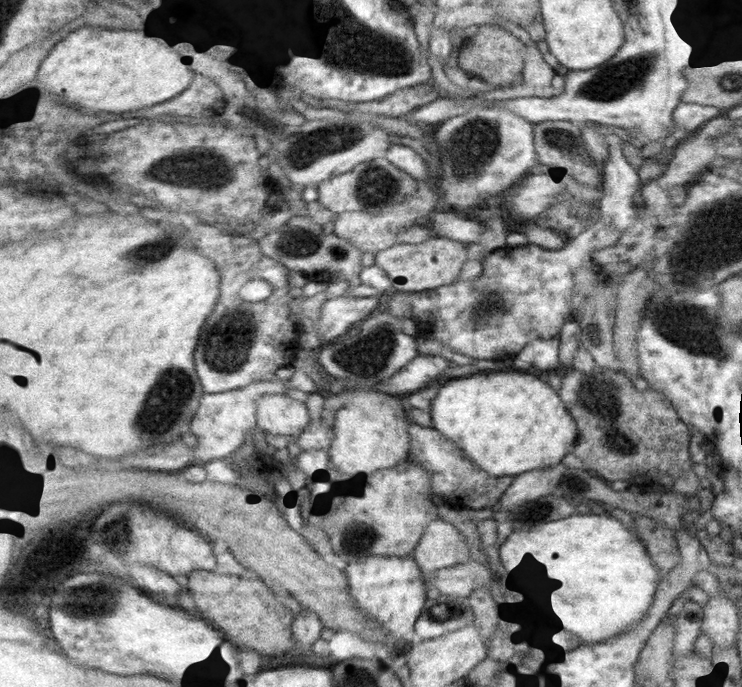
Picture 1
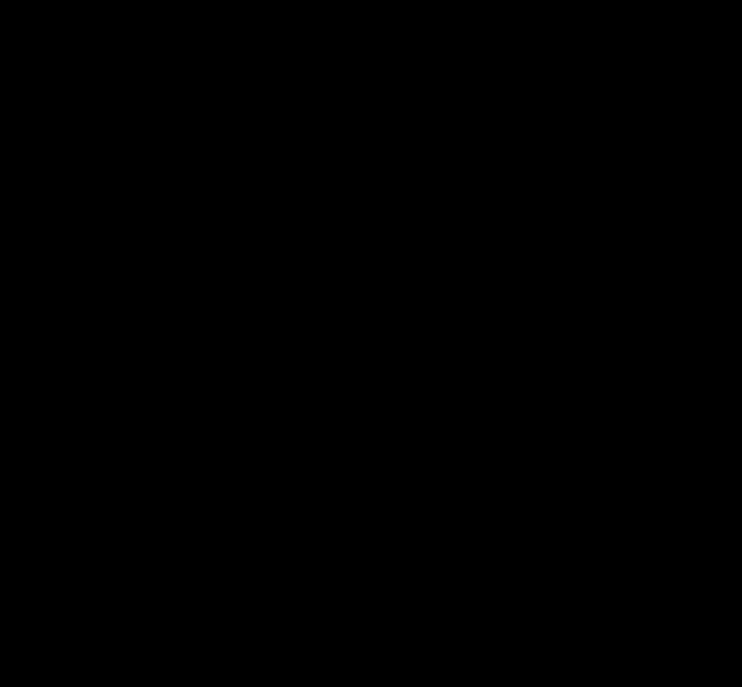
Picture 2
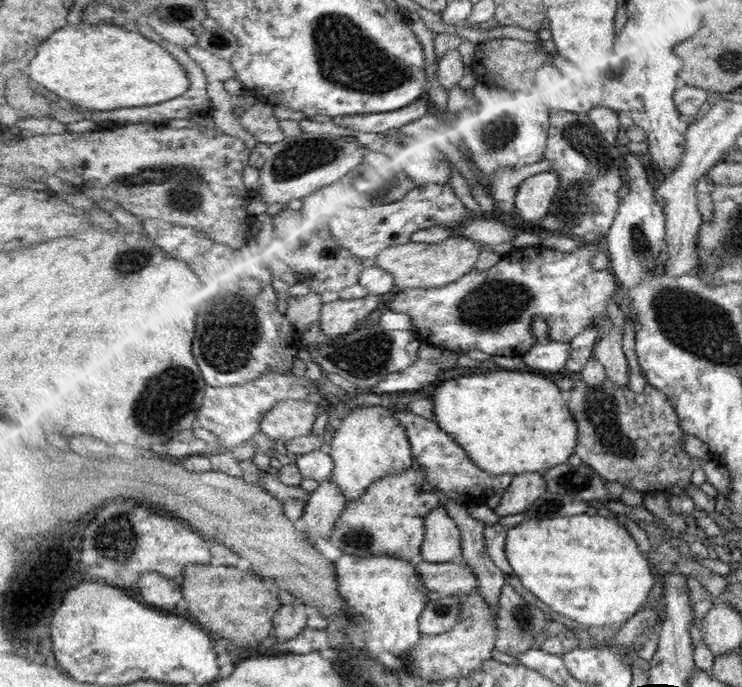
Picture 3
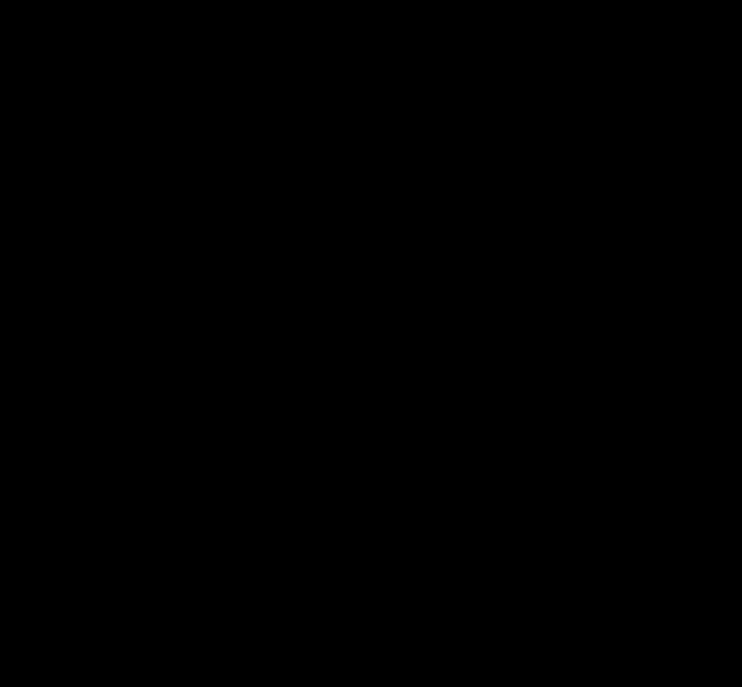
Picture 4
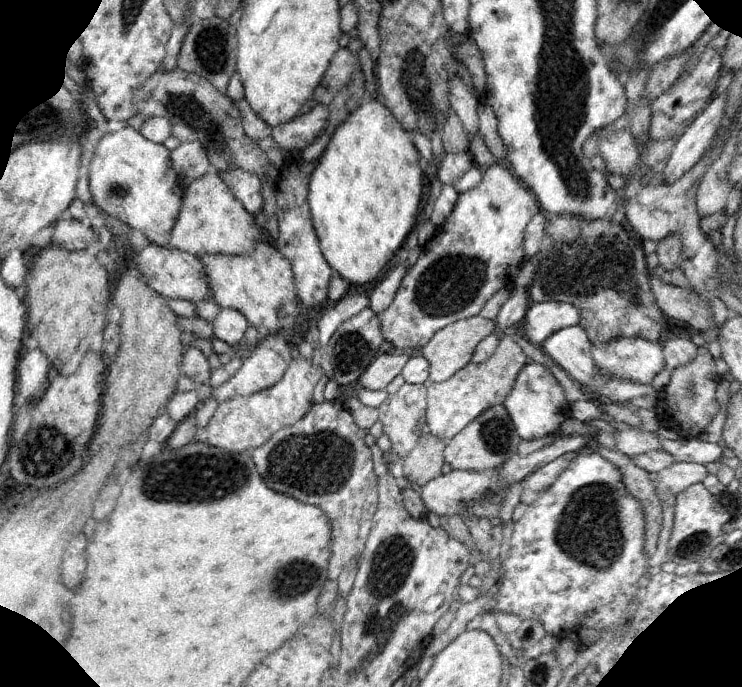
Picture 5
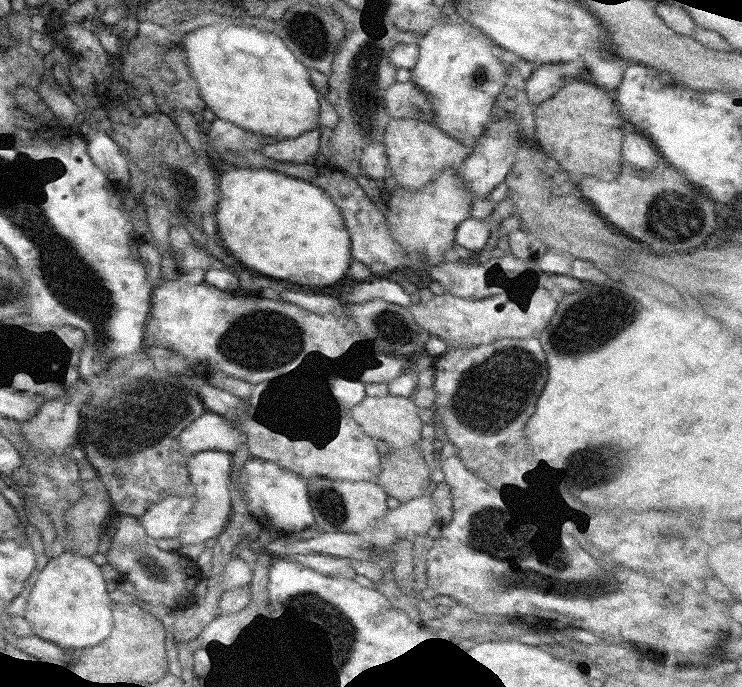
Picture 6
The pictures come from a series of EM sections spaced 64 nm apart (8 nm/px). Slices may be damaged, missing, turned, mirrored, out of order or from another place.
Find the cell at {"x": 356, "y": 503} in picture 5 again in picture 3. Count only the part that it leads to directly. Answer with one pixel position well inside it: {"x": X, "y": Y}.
{"x": 241, "y": 335}

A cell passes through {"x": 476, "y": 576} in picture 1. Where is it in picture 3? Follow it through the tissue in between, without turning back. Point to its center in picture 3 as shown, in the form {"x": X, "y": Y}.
{"x": 449, "y": 579}

